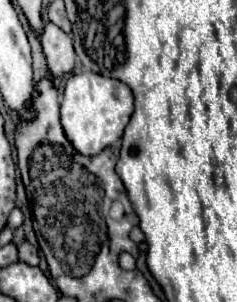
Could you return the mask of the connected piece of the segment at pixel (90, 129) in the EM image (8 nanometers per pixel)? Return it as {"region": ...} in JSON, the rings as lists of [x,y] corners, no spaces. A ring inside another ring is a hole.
{"region":[[[81,72],[67,80],[63,102],[61,102],[61,124],[63,130],[77,148],[79,154],[95,156],[103,148],[113,146],[121,136],[123,130],[133,114],[133,94],[127,84],[115,78],[107,78],[95,72]]]}

